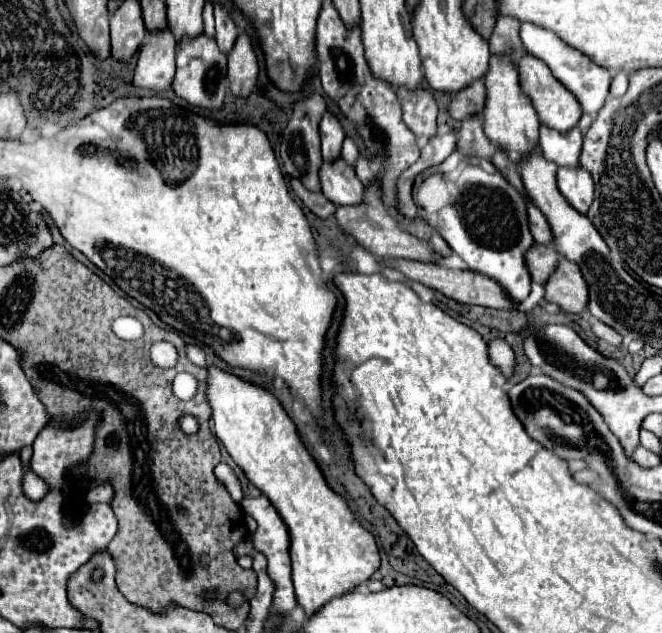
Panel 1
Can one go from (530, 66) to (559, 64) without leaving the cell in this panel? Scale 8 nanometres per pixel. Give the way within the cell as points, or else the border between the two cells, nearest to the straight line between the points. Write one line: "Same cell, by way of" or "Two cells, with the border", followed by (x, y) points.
Two cells, with the border (528, 54), (533, 54), (537, 59), (544, 61), (546, 66), (549, 66), (554, 78), (559, 80), (567, 88), (567, 91), (575, 96), (584, 114)

